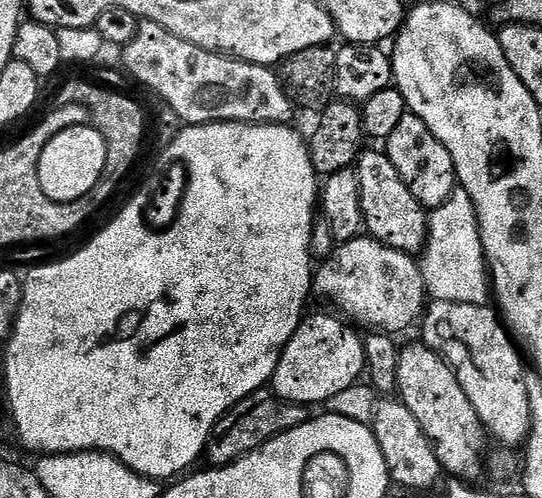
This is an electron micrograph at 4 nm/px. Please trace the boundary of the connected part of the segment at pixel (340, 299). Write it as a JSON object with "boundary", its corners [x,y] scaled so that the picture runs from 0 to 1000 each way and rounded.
{"boundary":[[[679,470],[624,488],[614,508],[590,524],[577,548],[576,592],[616,610],[607,614],[642,637],[653,653],[712,671],[747,667],[762,649],[764,657],[788,616],[775,528],[756,508],[716,498]]]}

